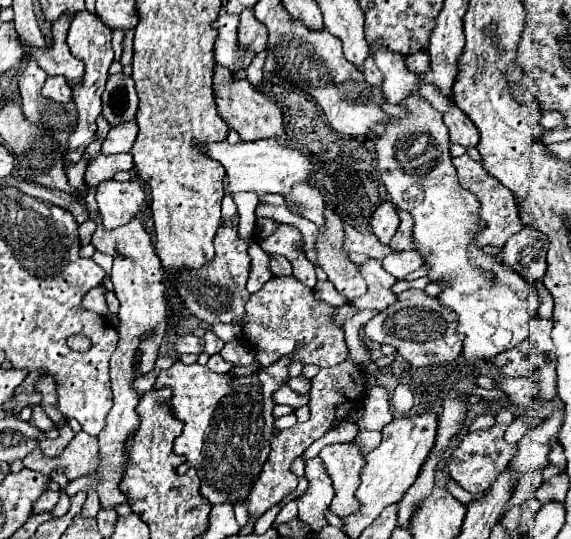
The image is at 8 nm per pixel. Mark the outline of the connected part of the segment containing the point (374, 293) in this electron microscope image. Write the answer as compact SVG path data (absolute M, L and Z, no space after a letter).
M367 259L365 263L359 265L359 269L361 269L365 283L367 283L367 293L357 297L357 301L351 303L353 307L381 311L397 301L397 297L391 293L391 287L397 279L381 267L379 259Z

